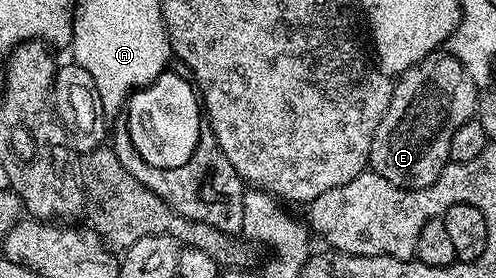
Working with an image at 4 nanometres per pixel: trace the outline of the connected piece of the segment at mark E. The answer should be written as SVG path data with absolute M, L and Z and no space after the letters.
M448 52L430 56L421 65L400 75L393 87L391 104L383 120L379 120L379 128L375 128L369 149L368 169L383 176L383 180L395 184L400 190L422 190L433 186L449 162L451 138L463 124L474 121L478 93L479 88L471 76L467 76L467 68L463 68L463 64Z

